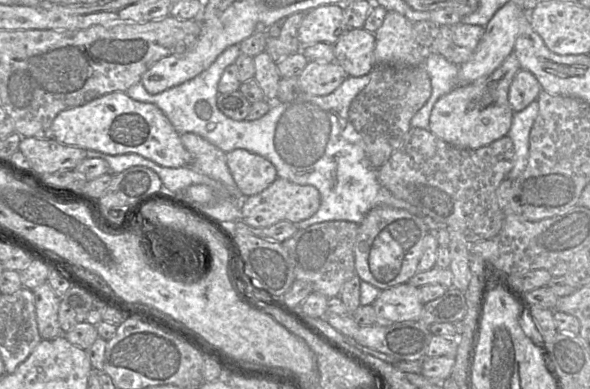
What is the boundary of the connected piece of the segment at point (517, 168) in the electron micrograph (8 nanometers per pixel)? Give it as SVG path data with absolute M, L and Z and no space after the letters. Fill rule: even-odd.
M534 101L522 111L514 112L511 128L507 134L515 149L515 164L507 176L511 180L518 178L527 166L529 135L538 111L538 103Z

